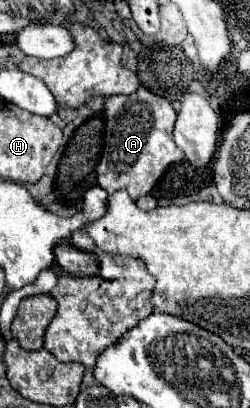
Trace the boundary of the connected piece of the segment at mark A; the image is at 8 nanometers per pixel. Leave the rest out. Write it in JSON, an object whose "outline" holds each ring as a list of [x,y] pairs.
{"outline":[[[140,87],[132,95],[114,95],[104,103],[106,111],[106,133],[104,151],[96,167],[98,185],[108,193],[126,189],[132,199],[148,195],[162,173],[172,163],[180,163],[184,153],[176,147],[172,139],[172,129],[176,121],[176,111],[168,99],[150,93]]]}

